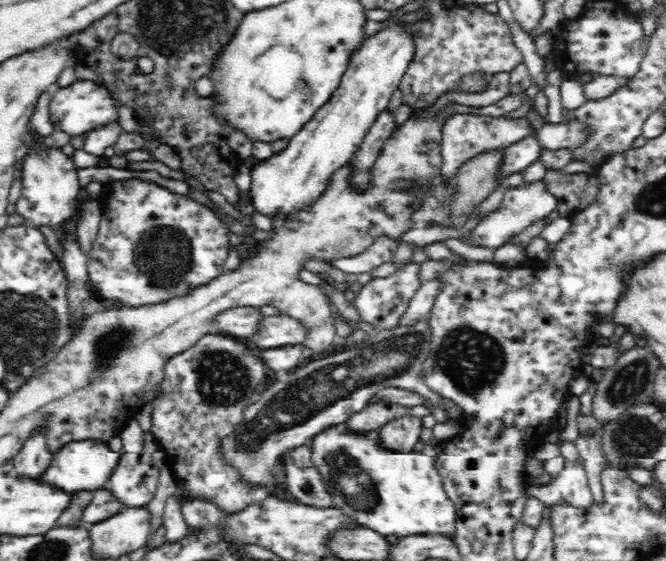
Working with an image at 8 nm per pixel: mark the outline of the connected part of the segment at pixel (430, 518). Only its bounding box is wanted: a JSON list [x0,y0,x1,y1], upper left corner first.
[312,430,457,542]

